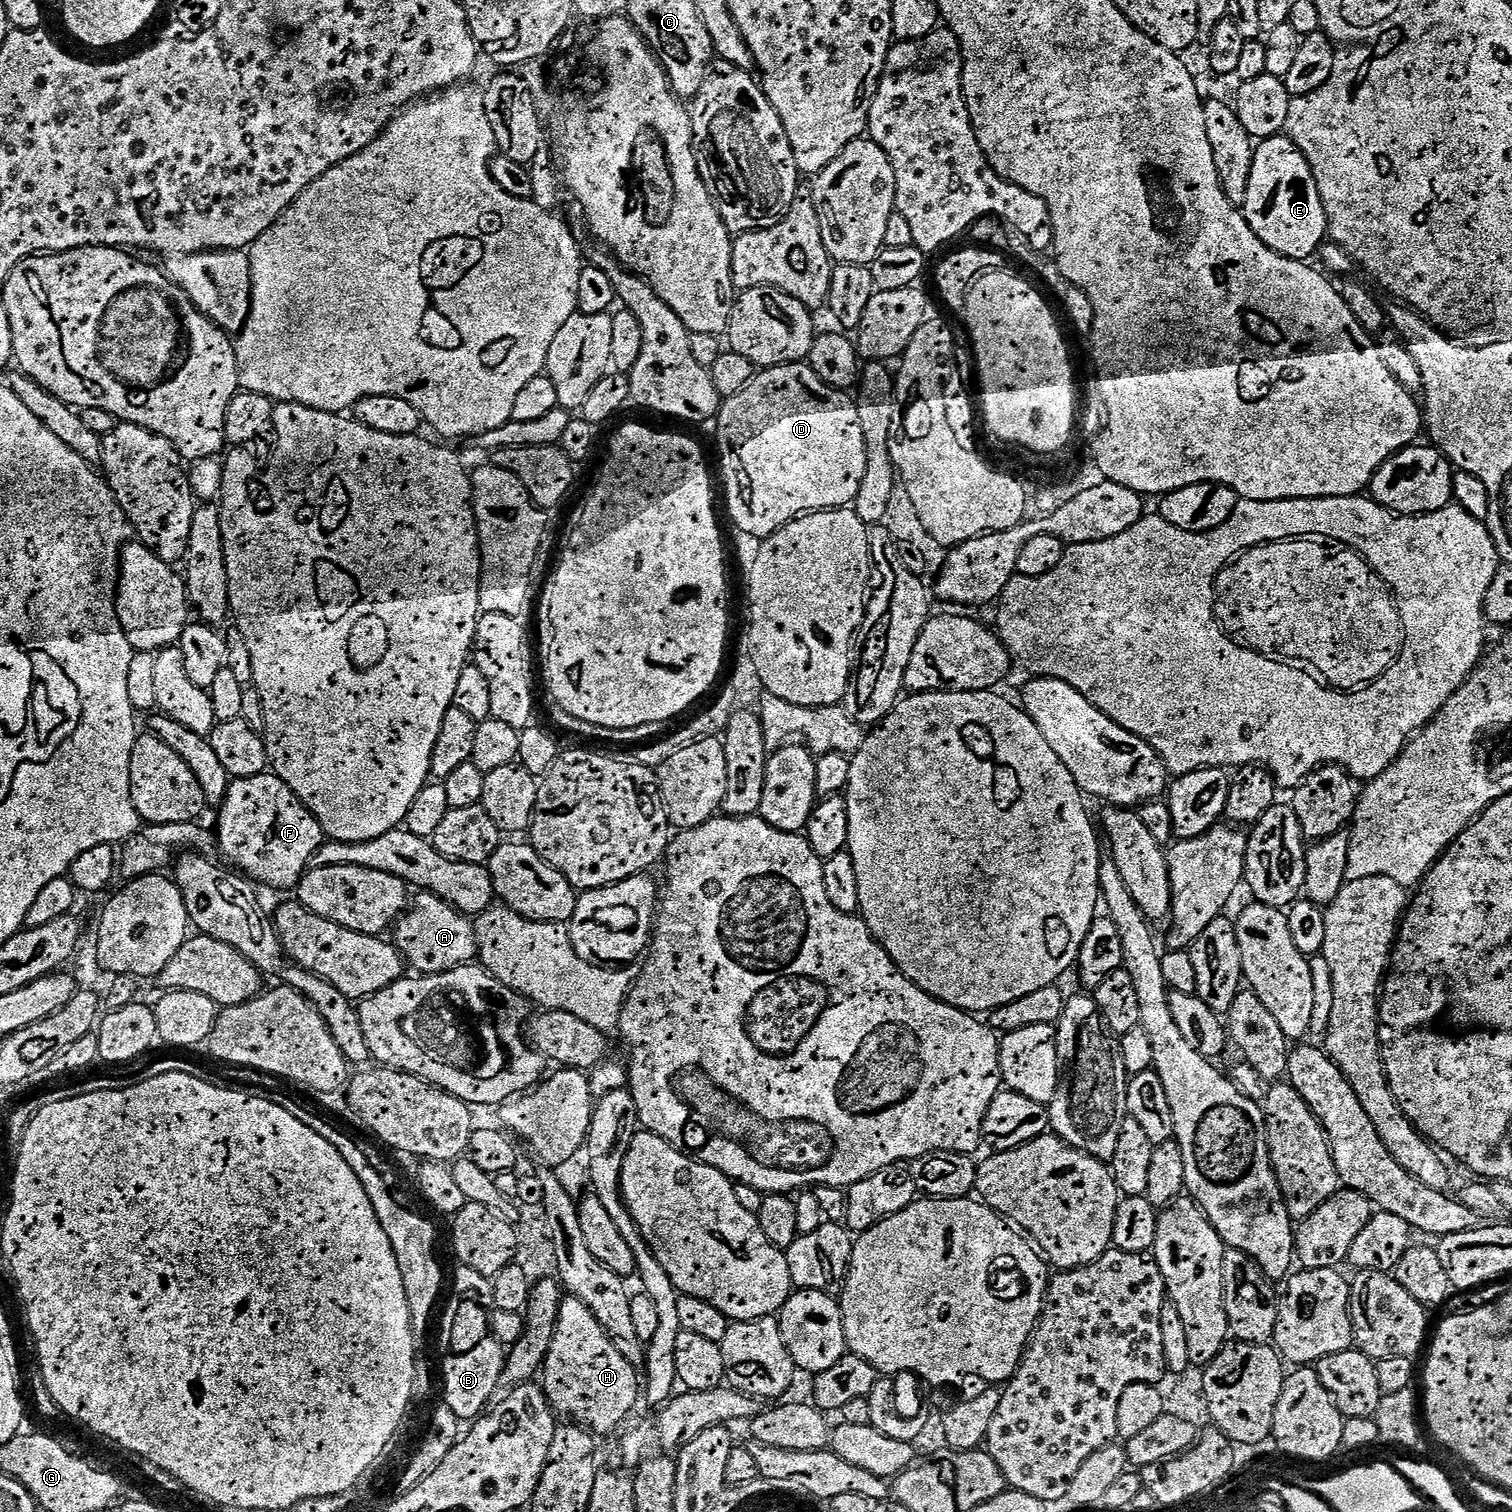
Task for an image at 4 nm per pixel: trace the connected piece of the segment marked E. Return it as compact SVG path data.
M1264 142L1255 149L1248 188L1242 201L1242 215L1253 237L1262 241L1277 256L1311 261L1329 239L1328 215L1318 194L1312 167L1291 142Z

